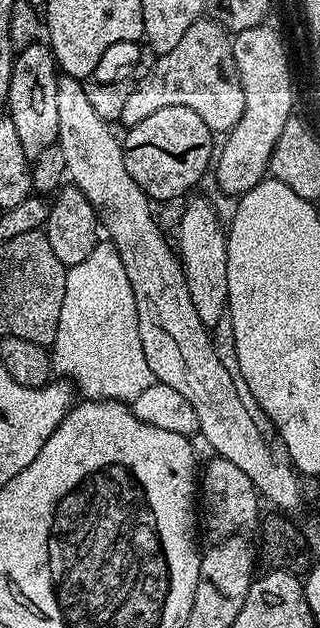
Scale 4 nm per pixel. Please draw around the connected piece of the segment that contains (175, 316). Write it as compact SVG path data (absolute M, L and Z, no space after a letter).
M59 77L56 88L56 100L58 102L58 118L60 128L58 129L57 146L64 152L66 161L66 172L69 181L78 187L80 192L94 205L95 210L100 215L101 225L108 233L109 241L113 242L118 249L120 260L124 264L124 272L128 272L128 280L132 284L132 292L136 300L136 316L138 317L138 331L140 332L140 354L146 357L146 366L154 373L153 377L157 381L168 384L168 388L176 388L188 404L196 412L198 421L198 433L212 444L215 455L236 464L248 480L258 489L259 495L266 498L282 512L291 512L302 502L302 486L298 483L299 477L285 461L278 462L276 455L270 451L270 446L265 442L263 431L252 416L248 414L240 402L239 393L236 392L236 384L232 382L232 377L228 376L228 371L220 360L218 350L214 347L214 340L211 331L201 322L198 317L192 296L188 292L188 284L185 280L185 272L175 247L166 243L166 238L162 235L162 230L158 227L158 222L154 219L154 214L150 211L152 207L151 199L128 176L128 168L124 168L124 156L122 155L122 144L119 135L114 135L111 123L105 122L96 108L92 108L92 103L88 100L88 92L85 85L77 78Z

